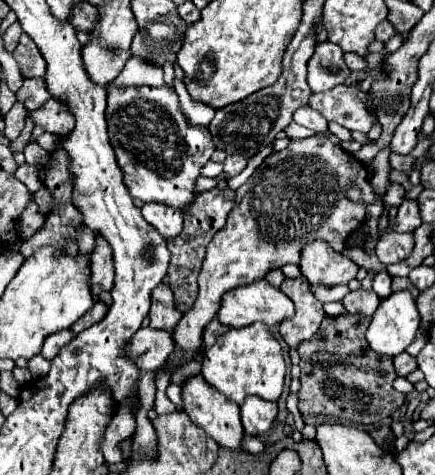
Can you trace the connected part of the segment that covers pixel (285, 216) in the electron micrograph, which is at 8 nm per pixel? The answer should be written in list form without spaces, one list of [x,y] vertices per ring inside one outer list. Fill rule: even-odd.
[[[325,136],[291,140],[281,152],[263,160],[253,176],[235,192],[235,206],[223,230],[207,246],[207,256],[199,274],[199,296],[195,306],[183,314],[173,330],[175,352],[167,362],[167,370],[187,362],[201,348],[203,328],[215,318],[221,296],[237,286],[265,278],[269,270],[285,264],[297,264],[301,248],[313,240],[327,240],[335,252],[343,252],[345,238],[365,220],[367,204],[375,202],[375,192],[369,182],[367,166],[347,154],[341,146]],[[359,186],[363,204],[353,204],[345,198],[345,188]]]

